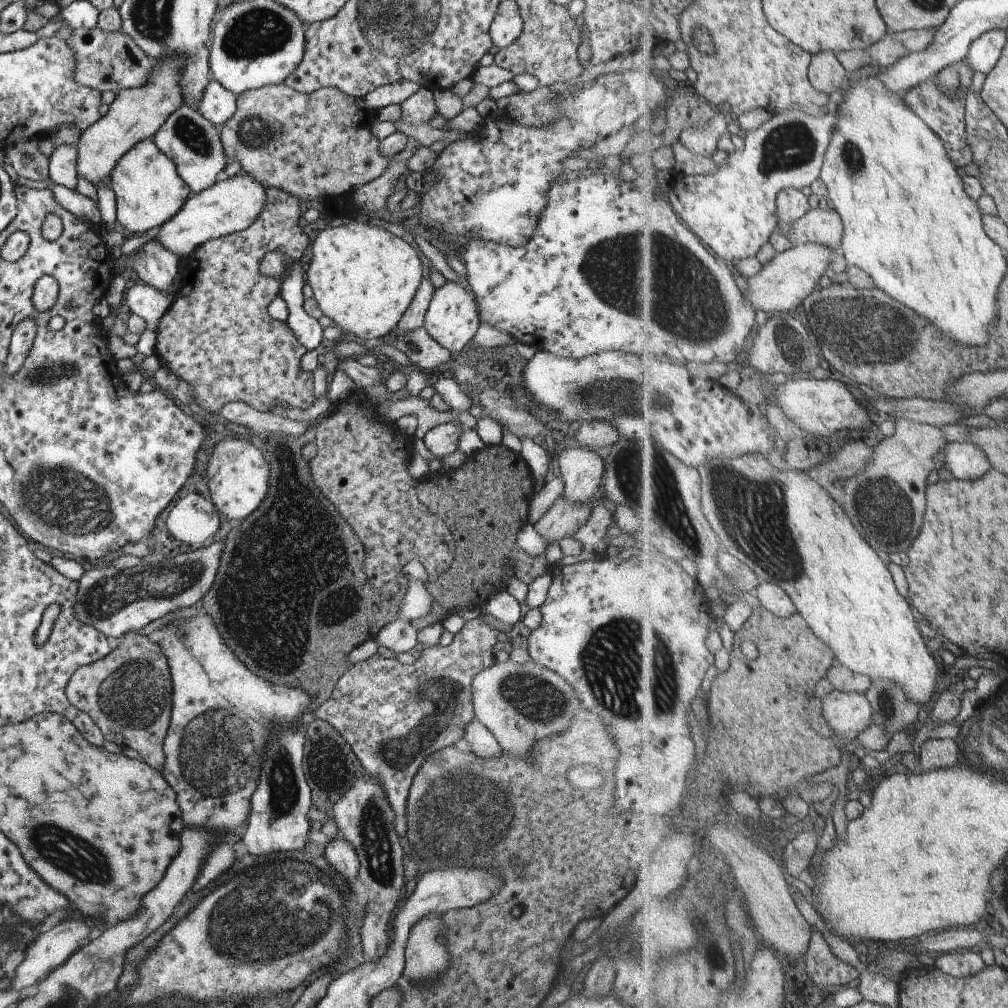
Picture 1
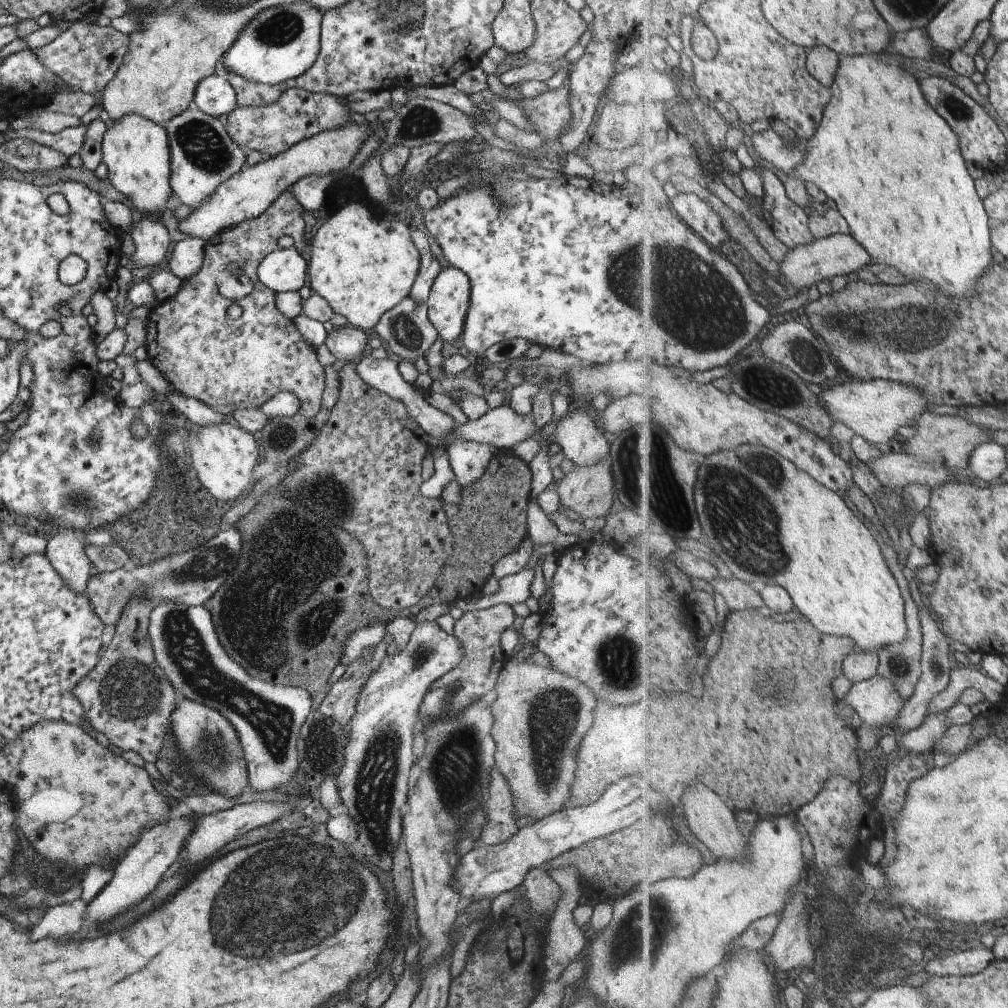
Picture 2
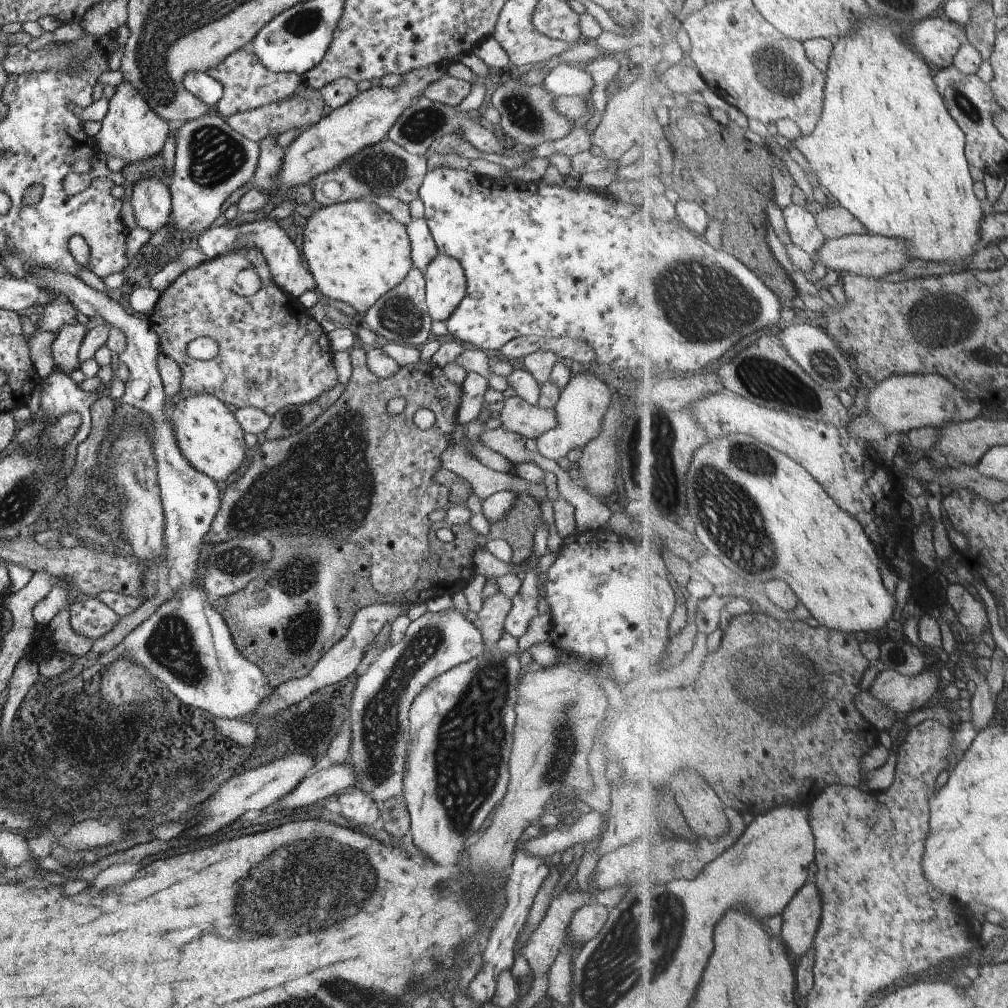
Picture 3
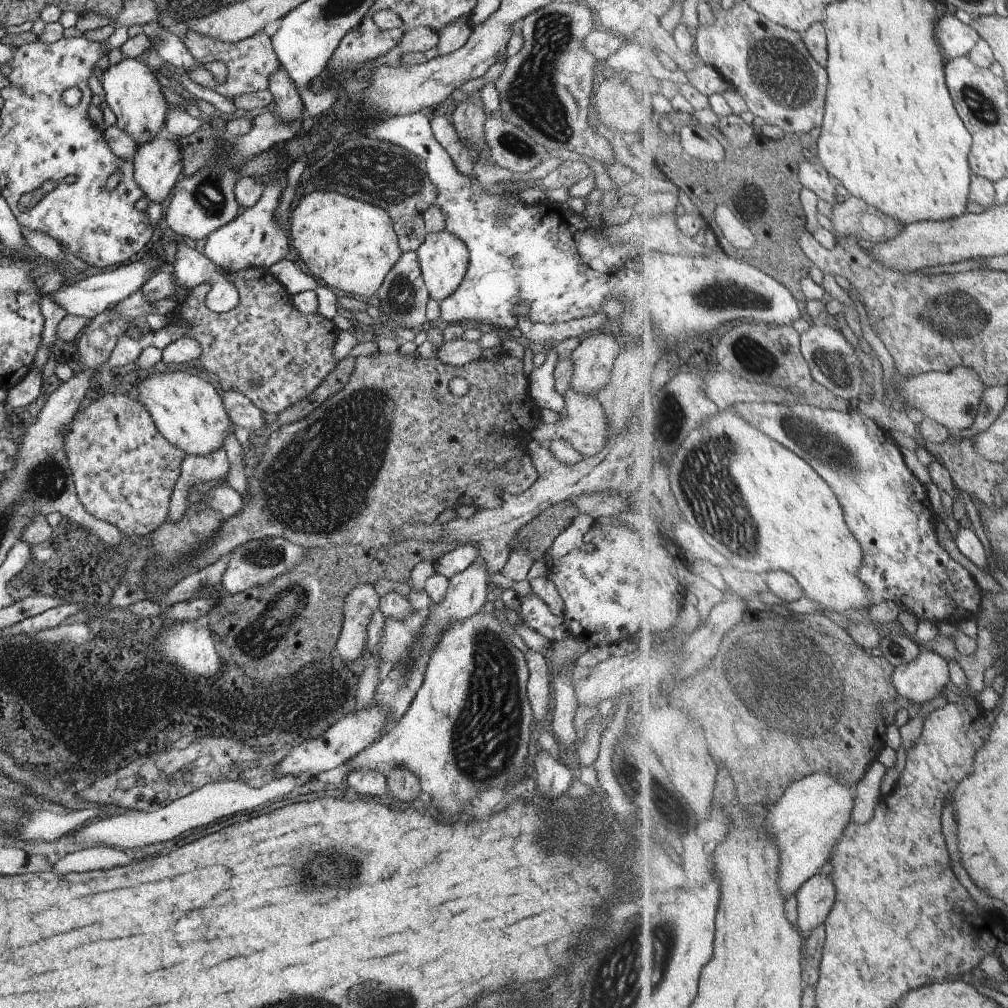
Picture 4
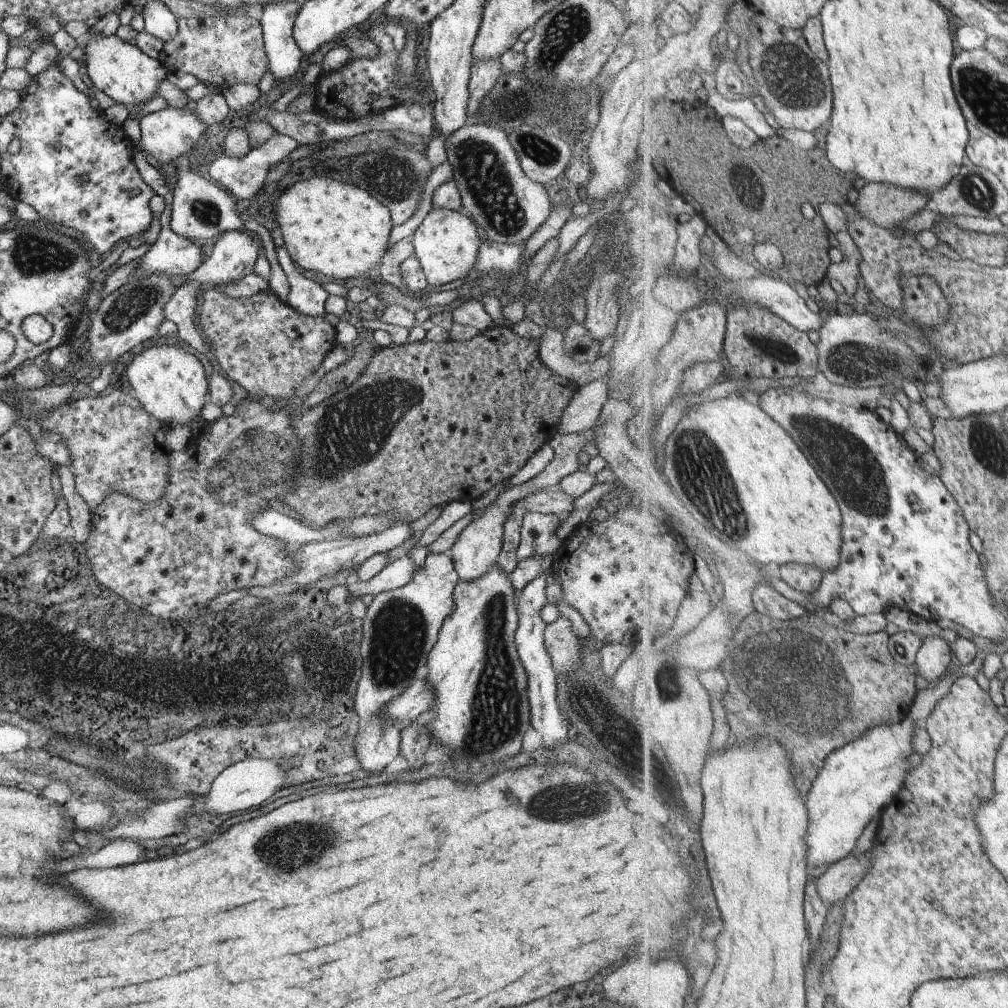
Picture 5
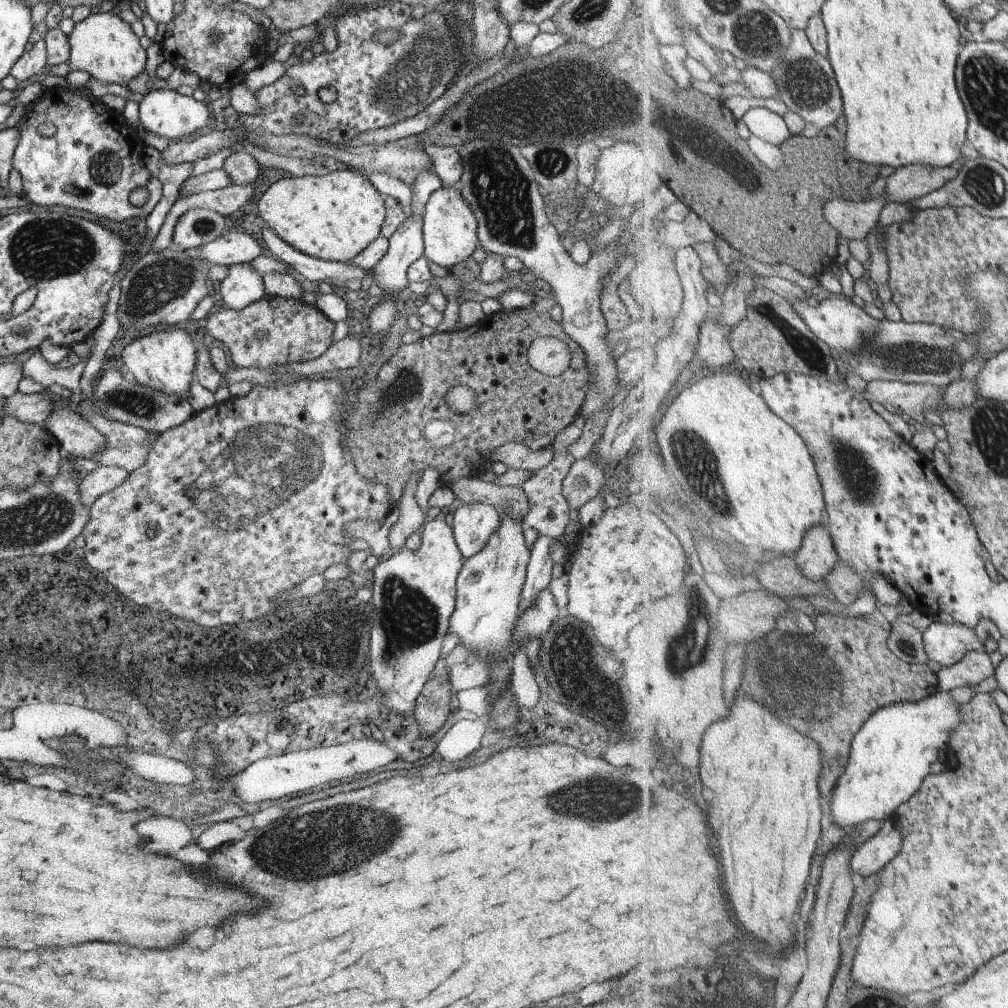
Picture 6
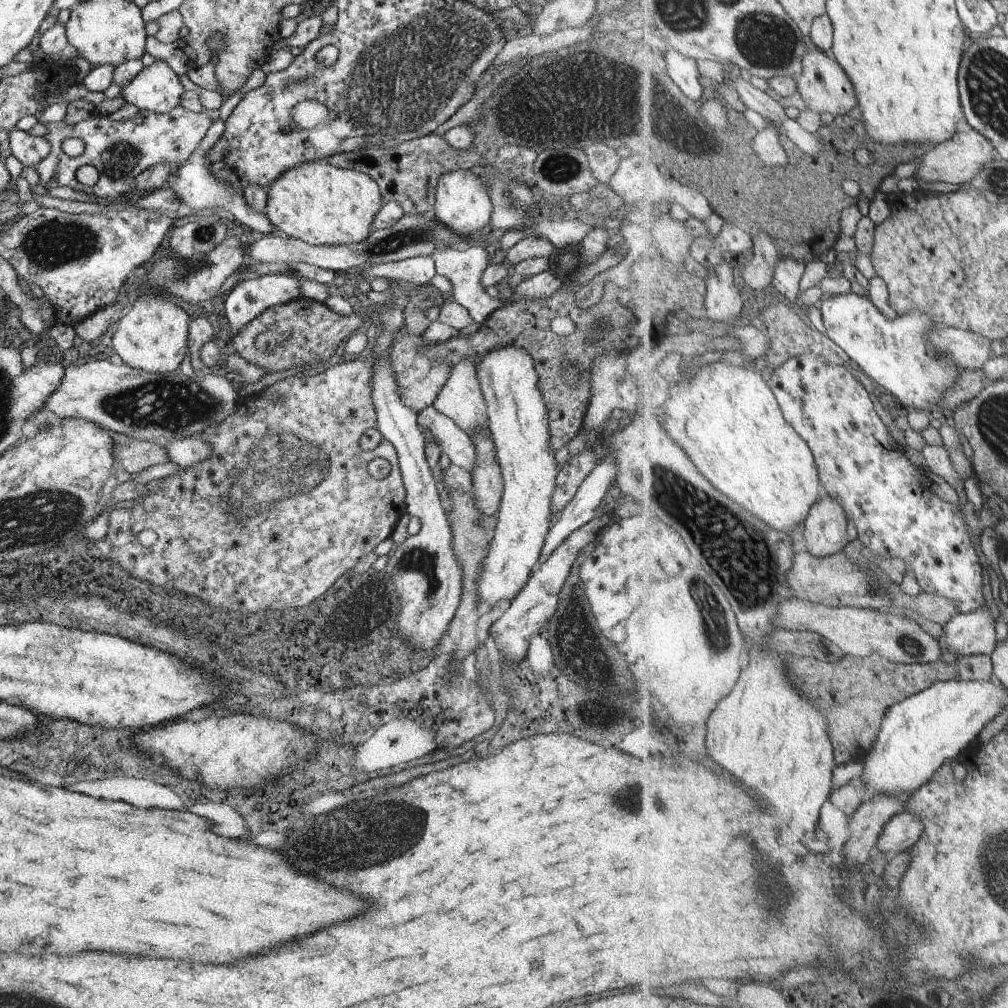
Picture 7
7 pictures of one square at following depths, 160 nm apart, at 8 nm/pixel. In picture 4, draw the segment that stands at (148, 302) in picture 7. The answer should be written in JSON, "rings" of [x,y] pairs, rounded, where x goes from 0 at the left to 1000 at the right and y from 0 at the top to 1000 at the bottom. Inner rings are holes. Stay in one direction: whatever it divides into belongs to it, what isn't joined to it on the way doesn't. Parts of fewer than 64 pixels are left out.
{"rings":[[[166,363],[166,367],[148,371],[146,375],[140,372],[140,381],[135,383],[138,386],[136,397],[146,407],[148,414],[156,428],[170,442],[178,444],[183,451],[202,452],[215,446],[221,445],[221,436],[228,430],[229,417],[221,405],[218,388],[208,378],[201,377],[200,372],[190,368],[188,364],[176,363],[176,365]]]}

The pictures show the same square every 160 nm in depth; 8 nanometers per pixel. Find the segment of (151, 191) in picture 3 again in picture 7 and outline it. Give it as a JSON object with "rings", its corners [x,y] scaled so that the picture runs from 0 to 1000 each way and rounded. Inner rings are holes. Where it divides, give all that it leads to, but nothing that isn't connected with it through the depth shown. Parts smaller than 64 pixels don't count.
{"rings":[[[160,58],[144,65],[120,87],[120,96],[138,109],[164,113],[178,105],[183,88],[172,69]]]}

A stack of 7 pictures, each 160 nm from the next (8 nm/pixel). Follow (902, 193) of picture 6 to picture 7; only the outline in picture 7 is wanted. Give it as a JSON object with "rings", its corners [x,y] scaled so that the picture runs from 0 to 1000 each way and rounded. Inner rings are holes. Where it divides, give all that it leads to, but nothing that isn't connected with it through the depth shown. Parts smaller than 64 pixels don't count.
{"rings":[[[962,128],[960,131],[949,131],[943,139],[936,141],[922,151],[915,153],[915,161],[907,171],[910,179],[920,182],[937,181],[942,183],[959,184],[963,179],[977,167],[983,159],[991,157],[989,147],[983,139],[979,139],[973,131]]]}

